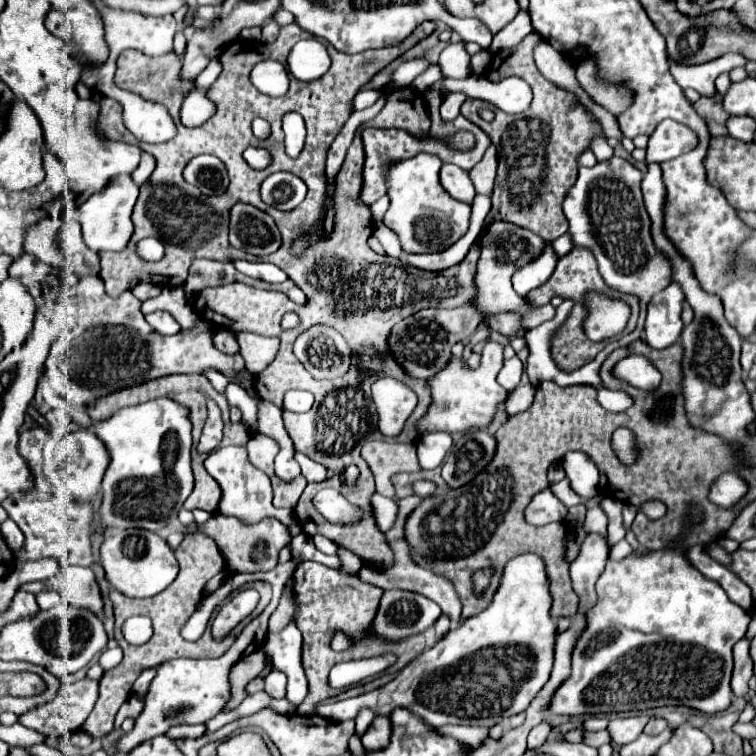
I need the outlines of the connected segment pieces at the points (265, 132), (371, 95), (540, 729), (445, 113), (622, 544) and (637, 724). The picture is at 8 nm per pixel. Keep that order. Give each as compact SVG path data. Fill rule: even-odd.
M255 118L255 120L253 120L253 134L255 134L259 140L265 140L265 138L271 134L271 126L267 124L267 120Z
M359 90L357 96L355 96L355 100L353 100L353 108L355 110L369 108L369 106L373 106L379 100L381 94L383 94L383 90Z
M541 722L539 726L535 726L535 728L529 732L527 746L529 746L529 748L539 748L539 746L547 740L549 732L551 732L551 726L549 726L547 722Z
M447 94L443 96L443 104L441 104L441 118L443 120L453 120L459 116L459 108L461 104L467 100L465 94Z
M623 538L623 540L619 540L619 544L615 544L613 548L611 548L611 558L613 560L621 560L623 556L629 556L633 550L631 550L631 546L629 546L629 542Z
M635 716L635 718L621 718L621 720L611 720L609 722L609 726L607 726L607 730L611 732L611 738L613 738L613 742L617 742L617 744L621 744L621 746L625 746L625 744L629 744L629 742L633 742L641 732L643 732L643 728L645 728L645 724L647 724L647 716Z

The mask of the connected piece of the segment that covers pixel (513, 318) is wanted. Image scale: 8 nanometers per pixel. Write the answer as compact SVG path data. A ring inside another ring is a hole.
M505 313L487 318L484 323L491 330L511 338L517 333L517 330L521 328L520 320L518 314Z

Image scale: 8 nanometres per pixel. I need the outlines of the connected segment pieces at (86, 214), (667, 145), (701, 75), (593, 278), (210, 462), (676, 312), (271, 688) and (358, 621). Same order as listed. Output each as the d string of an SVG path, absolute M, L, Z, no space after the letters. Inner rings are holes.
M117 176L113 178L99 194L93 194L81 208L77 208L75 218L79 218L83 226L83 242L93 252L119 252L125 250L131 236L133 236L133 220L131 212L137 202L139 188L133 184L131 176Z
M663 120L655 132L649 136L649 144L647 144L647 164L651 162L667 162L673 160L689 150L693 150L697 146L697 138L695 134L675 122L675 120Z
M727 54L727 56L721 56L719 60L711 60L711 64L705 62L705 64L695 64L695 66L687 66L687 64L673 66L673 62L669 60L669 68L671 68L671 76L683 90L693 88L701 96L713 96L715 78L723 72L729 72L731 68L745 66L745 62L747 60L741 54Z
M573 248L571 254L559 258L551 280L531 290L524 299L531 306L538 307L549 304L553 296L581 300L587 290L597 290L609 296L615 294L615 290L611 290L597 272L593 254L589 250Z
M239 446L217 448L205 460L205 468L219 482L219 486L223 490L223 498L221 498L221 504L219 504L221 514L235 516L243 524L255 524L255 522L259 522L267 516L275 516L285 526L290 526L295 522L293 510L275 510L275 506L271 504L271 480L265 472L251 466L245 448L239 448Z
M671 282L663 292L659 292L649 302L643 340L651 348L663 350L679 340L679 334L683 330L683 322L681 322L683 298L685 296L679 284Z
M273 670L265 676L265 688L267 688L267 694L273 696L273 698L279 698L279 696L285 696L285 684L287 684L287 676L279 670Z
M301 562L301 564L297 564L297 570L293 574L293 590L295 590L297 604L299 604L297 628L303 634L303 668L305 668L305 676L309 680L309 694L297 707L296 714L315 715L319 702L339 694L339 690L333 690L327 686L327 674L337 662L395 654L397 662L385 671L385 673L394 673L405 668L415 656L419 656L425 650L425 636L417 634L417 636L411 636L411 638L399 642L395 652L387 652L385 650L387 644L377 644L377 642L373 642L373 644L359 642L355 648L349 648L347 652L333 652L329 648L329 640L331 640L333 630L343 630L347 634L361 636L365 632L365 628L369 628L369 624L377 612L377 606L379 606L381 588L377 588L373 584L365 584L357 576L327 568L317 562Z

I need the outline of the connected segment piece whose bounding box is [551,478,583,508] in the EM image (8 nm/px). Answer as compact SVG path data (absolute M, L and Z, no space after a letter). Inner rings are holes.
M563 478L561 482L557 482L557 484L553 484L551 486L551 490L553 490L553 494L567 506L567 508L571 508L571 506L579 506L579 504L583 504L583 500L581 500L581 496L571 488L571 484L569 484L569 480L567 478Z

